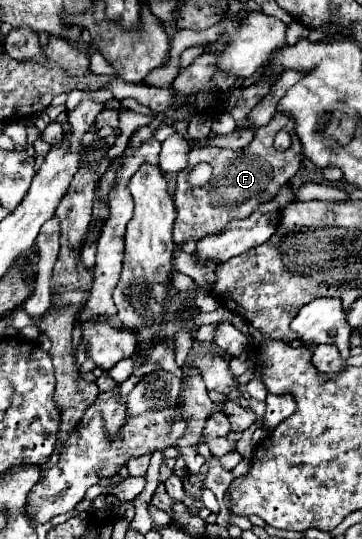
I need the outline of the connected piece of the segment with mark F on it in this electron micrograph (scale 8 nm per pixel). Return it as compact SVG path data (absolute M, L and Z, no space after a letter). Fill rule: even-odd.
M276 113L268 125L256 129L256 135L248 147L240 151L220 147L194 147L188 153L188 159L190 159L188 169L178 173L176 189L178 217L174 223L174 241L182 251L196 253L196 243L200 239L204 239L206 235L214 235L216 231L222 231L222 227L232 219L248 217L252 209L272 199L276 191L296 175L304 155L300 139L294 133L294 121L284 113ZM282 127L292 131L292 147L284 153L274 149L274 135ZM202 161L212 165L212 177L202 187L192 187L188 183L188 173Z

